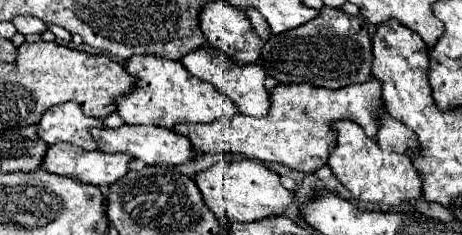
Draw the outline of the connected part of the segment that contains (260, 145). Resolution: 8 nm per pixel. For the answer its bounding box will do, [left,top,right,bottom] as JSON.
[173,79,383,173]

